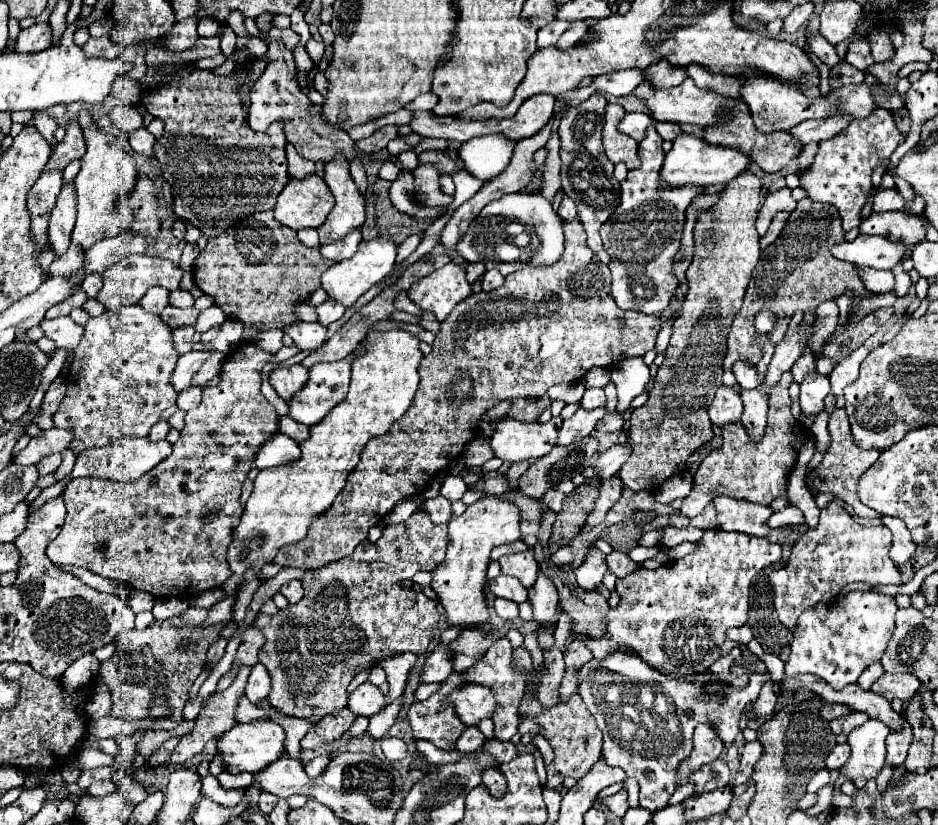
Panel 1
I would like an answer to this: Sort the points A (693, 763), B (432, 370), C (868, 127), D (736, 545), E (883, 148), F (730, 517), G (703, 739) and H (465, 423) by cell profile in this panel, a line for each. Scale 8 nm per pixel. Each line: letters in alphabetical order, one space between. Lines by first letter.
A G
B H
C E
D
F

